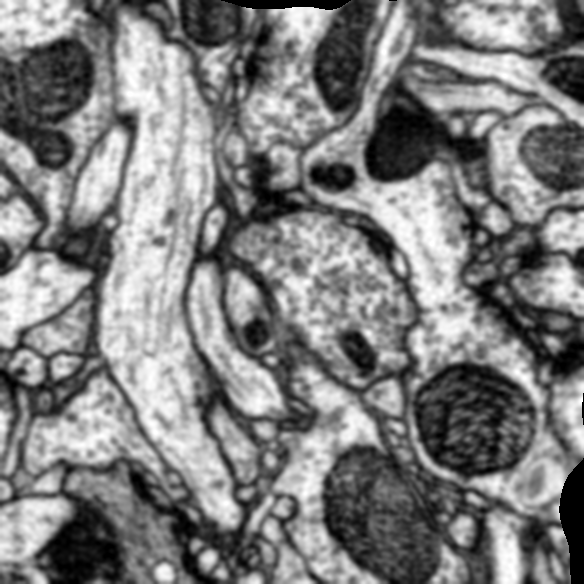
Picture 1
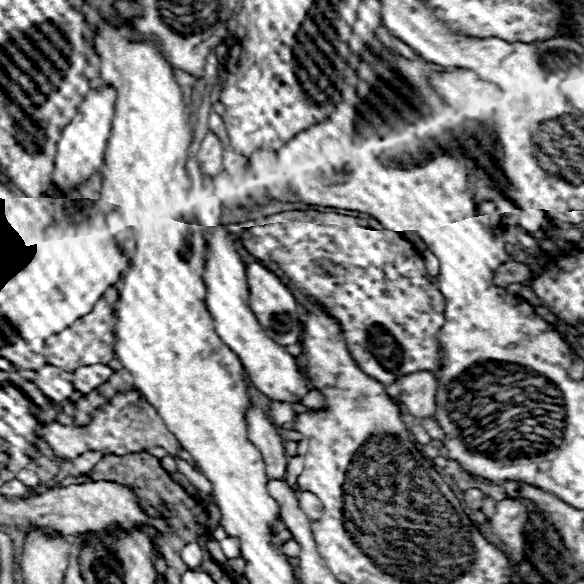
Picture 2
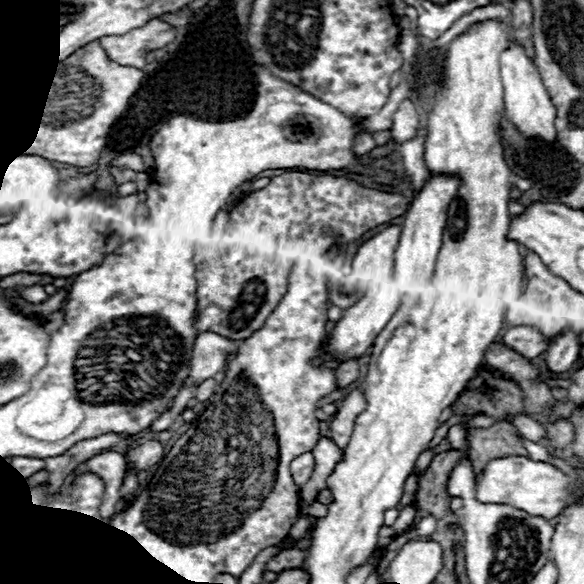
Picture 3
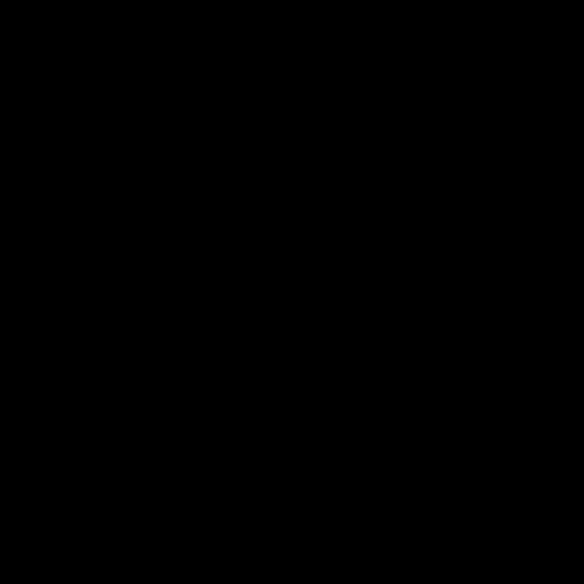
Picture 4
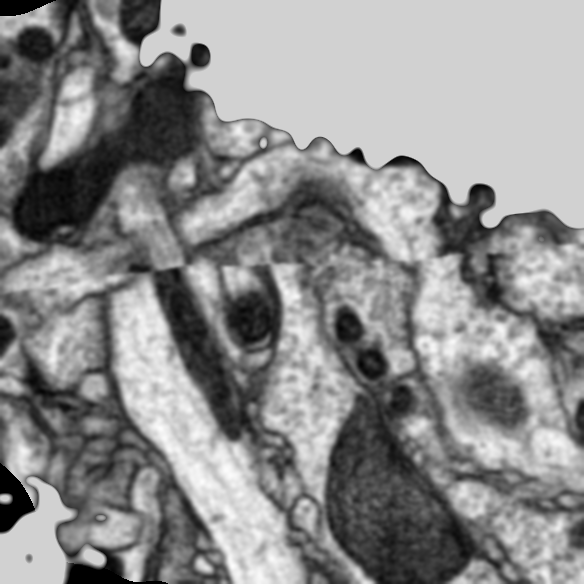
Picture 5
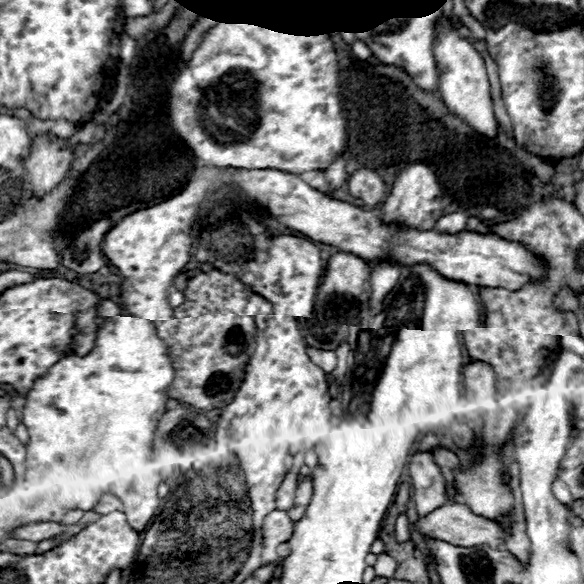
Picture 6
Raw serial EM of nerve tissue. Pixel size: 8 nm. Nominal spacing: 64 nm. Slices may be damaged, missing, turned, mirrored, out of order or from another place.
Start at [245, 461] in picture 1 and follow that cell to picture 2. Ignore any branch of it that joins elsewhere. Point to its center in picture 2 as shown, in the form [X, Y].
[263, 434]

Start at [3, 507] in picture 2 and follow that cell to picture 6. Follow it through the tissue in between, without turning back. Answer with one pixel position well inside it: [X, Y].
[456, 526]

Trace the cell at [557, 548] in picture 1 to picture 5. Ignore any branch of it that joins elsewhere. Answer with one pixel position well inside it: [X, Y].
[567, 501]

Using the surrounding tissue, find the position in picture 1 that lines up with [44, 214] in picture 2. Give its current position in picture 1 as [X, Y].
[41, 228]

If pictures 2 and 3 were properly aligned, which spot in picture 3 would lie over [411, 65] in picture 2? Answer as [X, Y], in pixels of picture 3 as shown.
[202, 15]

